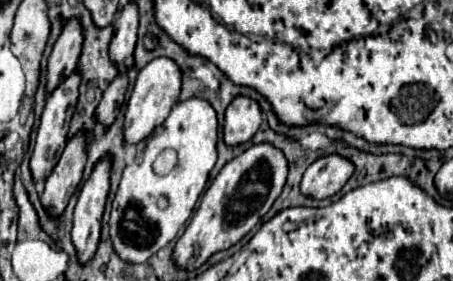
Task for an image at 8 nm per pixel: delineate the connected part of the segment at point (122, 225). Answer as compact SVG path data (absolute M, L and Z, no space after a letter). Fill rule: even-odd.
M186 99L176 103L166 121L136 145L136 161L124 169L110 215L110 239L122 261L144 263L176 237L206 187L210 169L216 163L216 141L218 119L212 105L204 99ZM168 169L172 171L166 177L158 177Z

